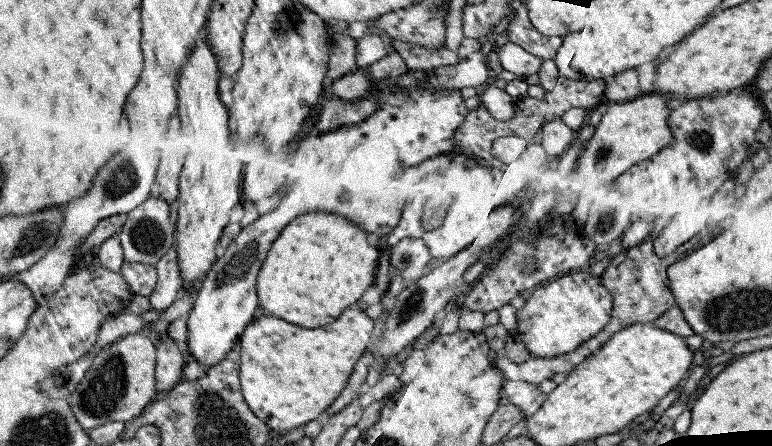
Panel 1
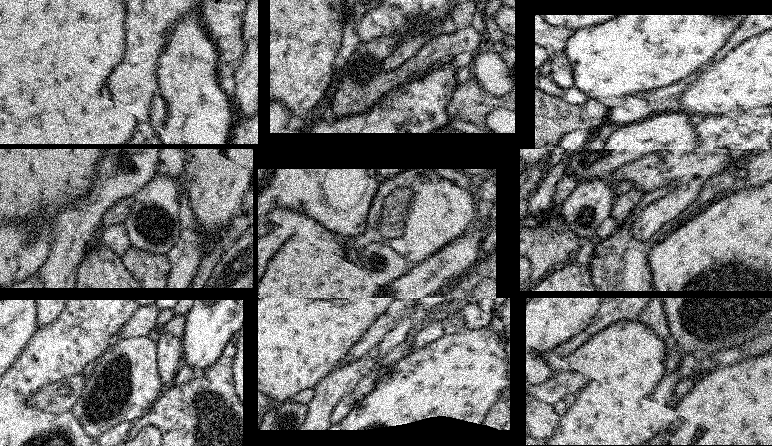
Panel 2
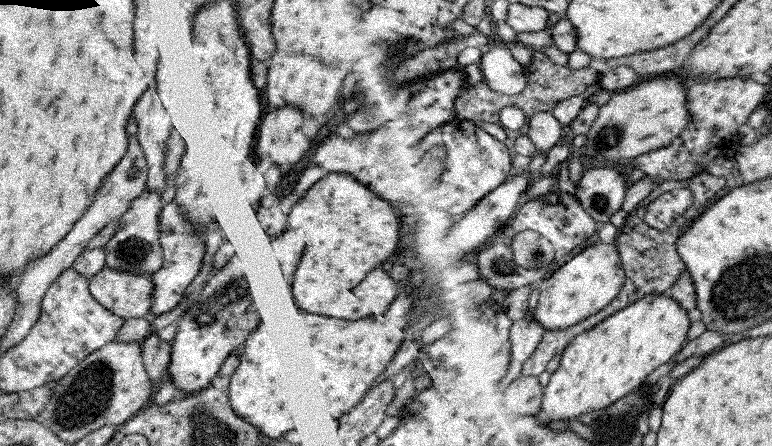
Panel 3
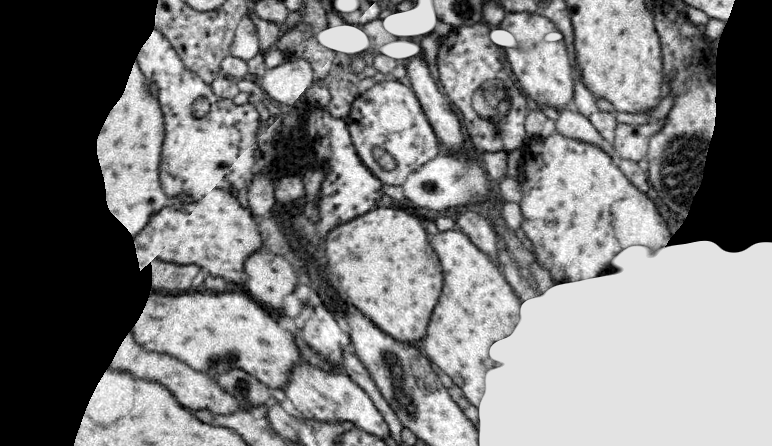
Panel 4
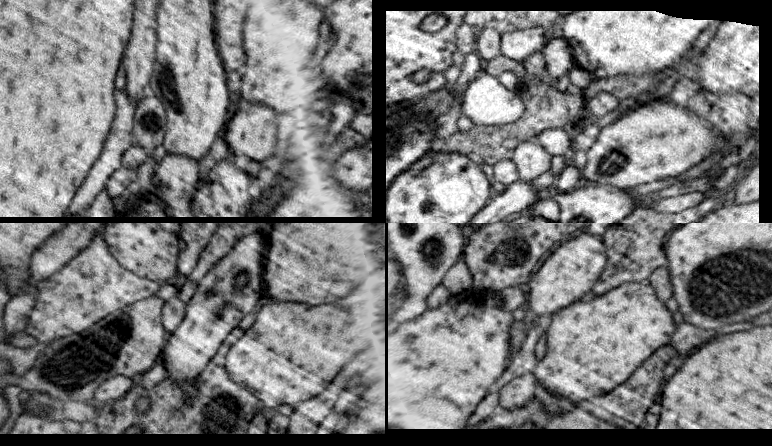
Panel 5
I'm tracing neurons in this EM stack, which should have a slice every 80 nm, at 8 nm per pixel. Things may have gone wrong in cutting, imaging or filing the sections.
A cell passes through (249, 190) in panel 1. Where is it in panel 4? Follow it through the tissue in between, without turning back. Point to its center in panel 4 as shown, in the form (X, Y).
(268, 277)

